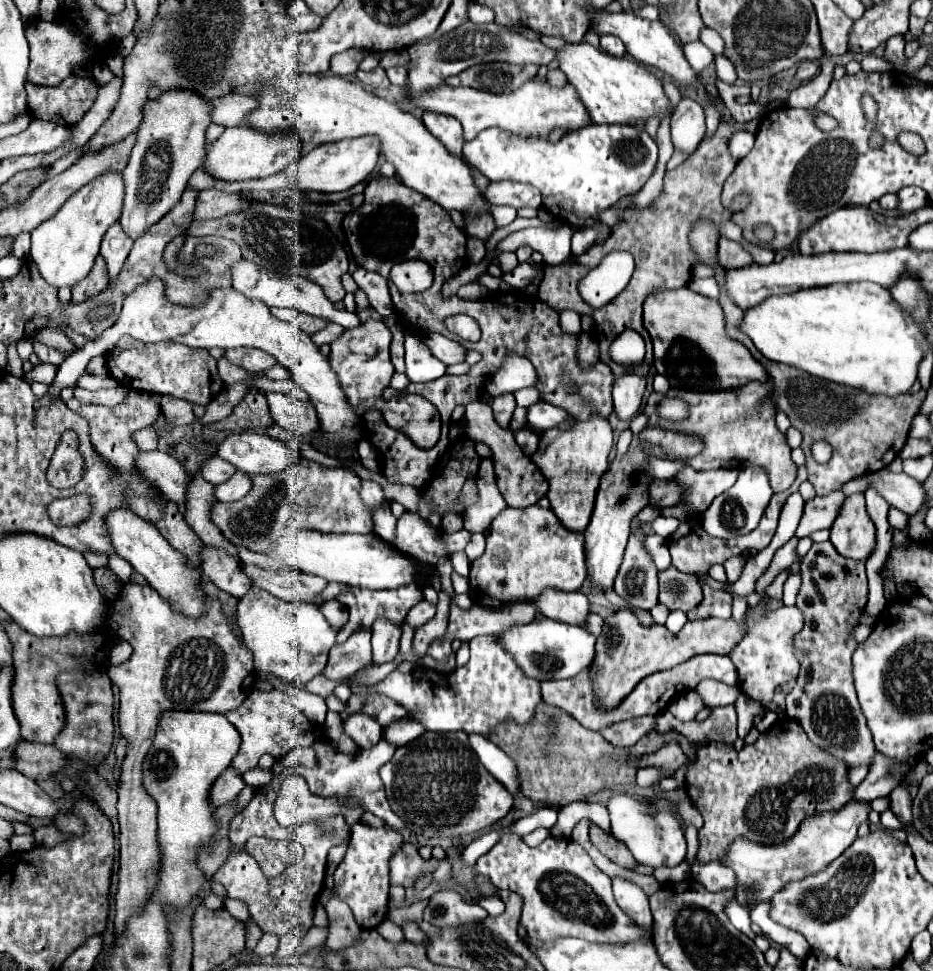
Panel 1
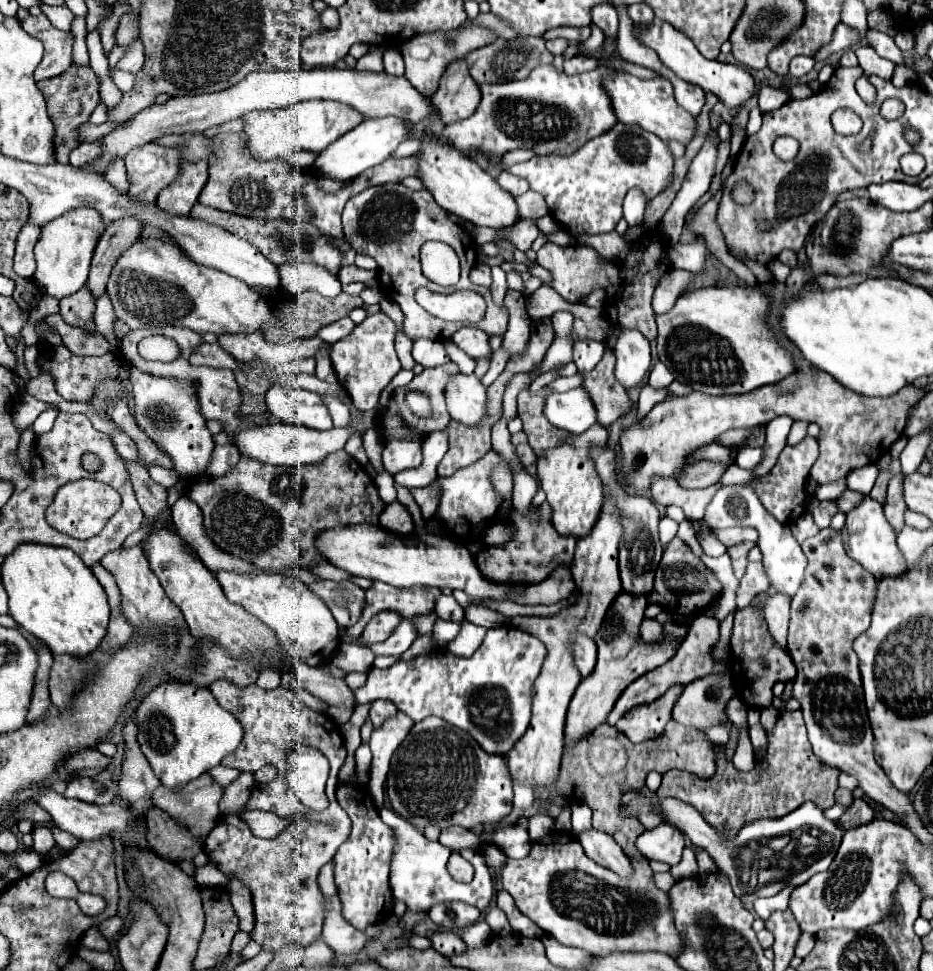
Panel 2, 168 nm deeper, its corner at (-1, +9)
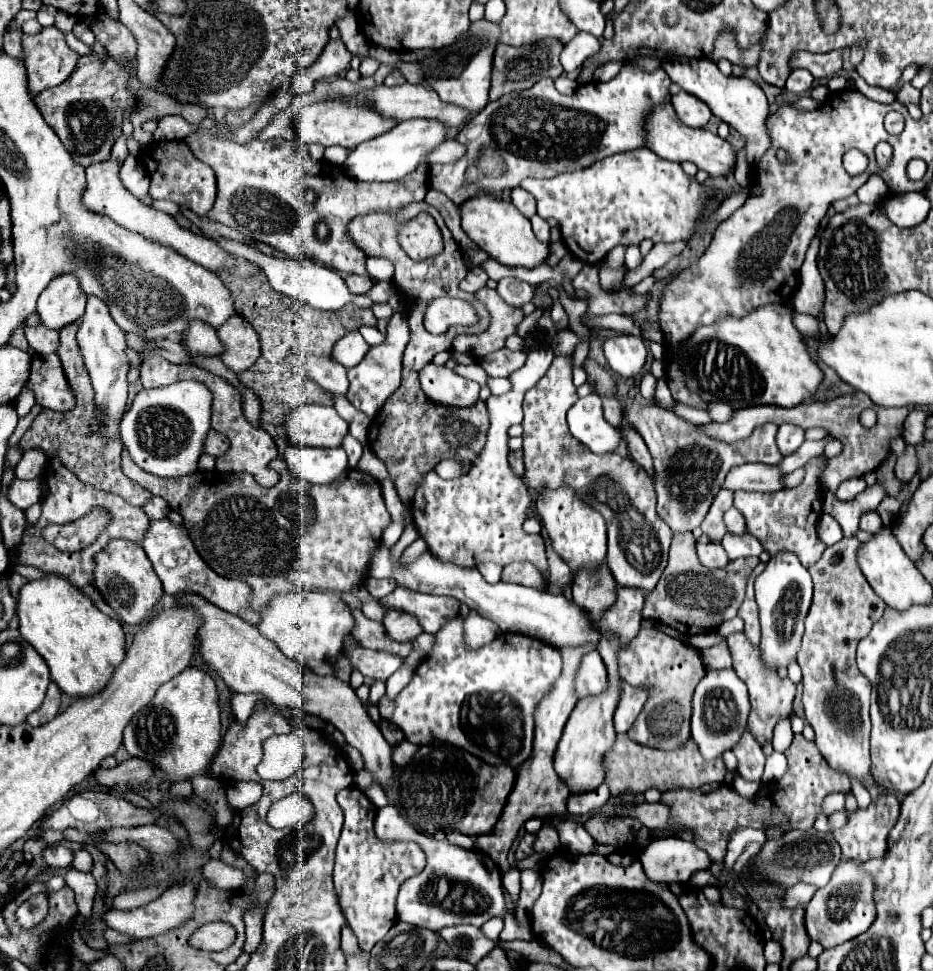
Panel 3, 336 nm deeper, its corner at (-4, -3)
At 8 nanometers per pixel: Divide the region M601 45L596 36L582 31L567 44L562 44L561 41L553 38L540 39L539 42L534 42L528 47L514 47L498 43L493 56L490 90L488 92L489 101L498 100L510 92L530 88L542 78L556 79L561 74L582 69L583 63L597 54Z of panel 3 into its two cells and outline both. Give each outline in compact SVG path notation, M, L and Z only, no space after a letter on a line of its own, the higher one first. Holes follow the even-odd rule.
M580 31L576 34L573 40L564 44L563 51L560 54L560 63L564 73L582 69L583 63L597 54L601 45L596 36L589 34L589 32Z
M553 38L540 39L528 47L514 47L507 44L498 43L493 56L490 90L488 92L489 101L498 100L504 94L518 92L530 88L542 78L556 79L564 74L560 63L560 54L564 44Z

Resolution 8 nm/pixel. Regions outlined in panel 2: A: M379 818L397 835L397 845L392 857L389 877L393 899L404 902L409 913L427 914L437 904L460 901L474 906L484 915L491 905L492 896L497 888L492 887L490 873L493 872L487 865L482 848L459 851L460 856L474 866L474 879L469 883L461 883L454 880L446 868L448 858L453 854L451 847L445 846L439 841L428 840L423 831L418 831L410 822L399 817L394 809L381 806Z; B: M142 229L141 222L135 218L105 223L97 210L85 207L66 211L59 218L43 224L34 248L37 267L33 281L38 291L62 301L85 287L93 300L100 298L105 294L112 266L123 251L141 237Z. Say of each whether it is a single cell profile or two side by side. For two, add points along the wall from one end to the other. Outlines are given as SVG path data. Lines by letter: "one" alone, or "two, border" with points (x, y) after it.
A: one
B: two, border (107, 223), (104, 231), (95, 243), (85, 286)

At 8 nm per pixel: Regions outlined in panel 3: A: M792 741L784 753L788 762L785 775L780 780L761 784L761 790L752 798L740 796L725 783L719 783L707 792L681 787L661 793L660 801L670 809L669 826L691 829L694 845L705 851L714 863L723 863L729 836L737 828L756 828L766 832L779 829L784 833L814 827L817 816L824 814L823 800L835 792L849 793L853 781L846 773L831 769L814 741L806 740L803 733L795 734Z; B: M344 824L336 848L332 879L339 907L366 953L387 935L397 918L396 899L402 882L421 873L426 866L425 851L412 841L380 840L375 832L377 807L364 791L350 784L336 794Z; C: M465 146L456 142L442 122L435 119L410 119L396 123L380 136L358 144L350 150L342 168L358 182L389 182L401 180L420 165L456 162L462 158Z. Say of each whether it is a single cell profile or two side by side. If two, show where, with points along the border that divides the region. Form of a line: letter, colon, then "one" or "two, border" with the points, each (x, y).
A: one
B: one
C: two, border (449, 134), (426, 155), (425, 161), (427, 163)

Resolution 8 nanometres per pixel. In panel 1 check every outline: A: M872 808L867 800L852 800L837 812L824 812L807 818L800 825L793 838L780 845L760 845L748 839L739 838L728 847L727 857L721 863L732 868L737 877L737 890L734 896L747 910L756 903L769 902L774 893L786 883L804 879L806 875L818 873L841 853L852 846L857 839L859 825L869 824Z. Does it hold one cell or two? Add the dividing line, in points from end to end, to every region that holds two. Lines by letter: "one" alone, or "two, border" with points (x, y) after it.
A: one

